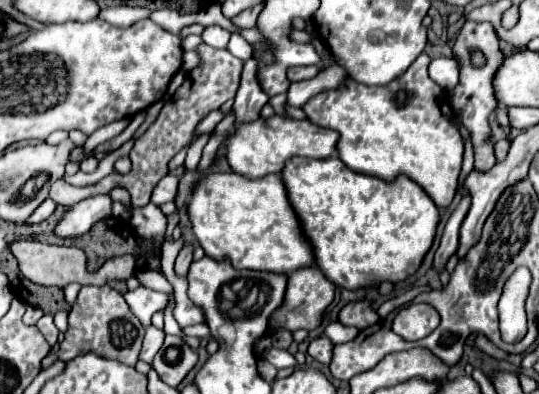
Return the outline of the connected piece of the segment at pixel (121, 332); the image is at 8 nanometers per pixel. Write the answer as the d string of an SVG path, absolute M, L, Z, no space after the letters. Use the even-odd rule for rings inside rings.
M108 285L82 287L76 303L72 305L68 323L70 323L70 327L66 333L70 333L70 359L92 351L100 357L114 359L114 361L126 363L130 367L136 365L138 353L142 347L142 339L144 339L144 327L138 319L134 319L124 297L118 291L110 289ZM84 321L86 321L86 327L78 327Z

